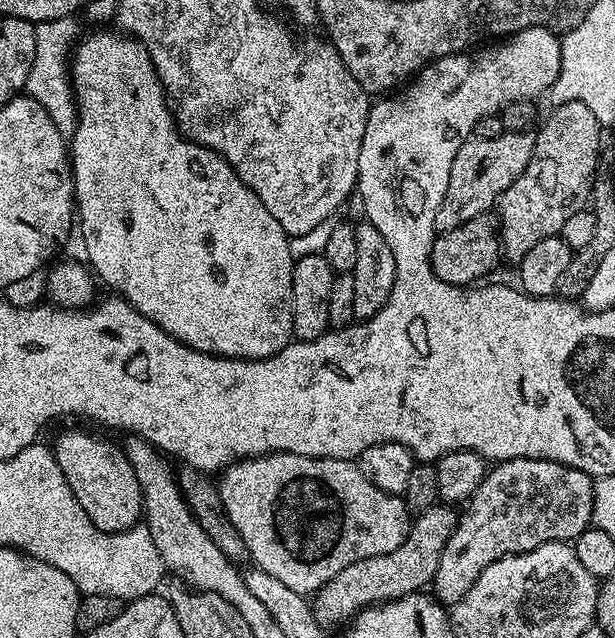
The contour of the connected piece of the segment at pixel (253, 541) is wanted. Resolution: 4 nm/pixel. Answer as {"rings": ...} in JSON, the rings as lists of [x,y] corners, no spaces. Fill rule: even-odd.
{"rings":[[[266,453],[263,457],[233,462],[220,474],[216,486],[227,519],[231,519],[247,547],[249,561],[302,595],[316,594],[343,567],[351,567],[359,559],[387,555],[387,551],[395,551],[409,537],[411,514],[404,496],[375,487],[360,464],[352,460]]]}

